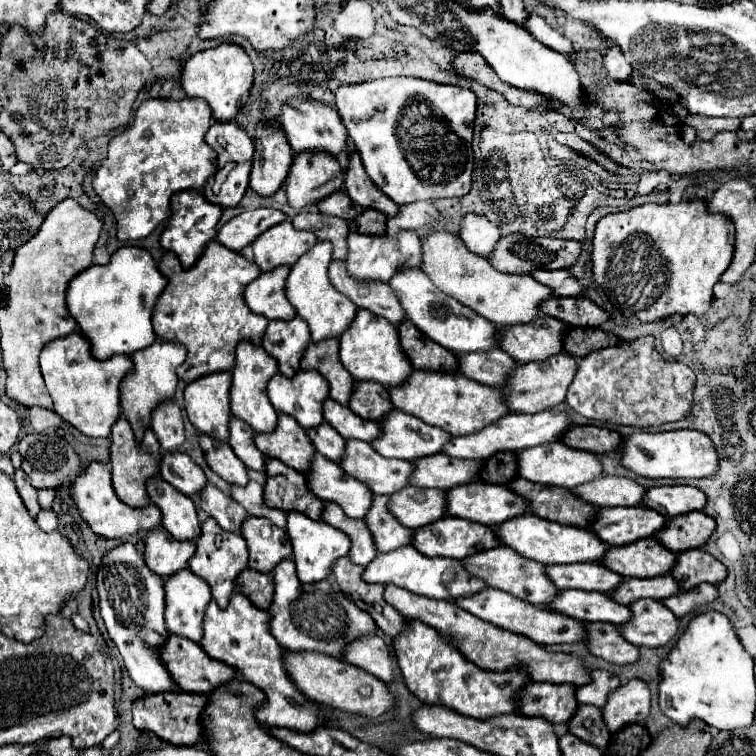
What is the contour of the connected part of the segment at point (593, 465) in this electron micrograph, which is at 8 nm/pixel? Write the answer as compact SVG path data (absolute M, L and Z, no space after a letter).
M548 442L548 444L518 450L516 458L518 458L518 474L530 482L536 482L536 484L574 488L574 486L580 486L584 482L592 482L594 478L604 476L602 464L592 452L568 448L562 442Z

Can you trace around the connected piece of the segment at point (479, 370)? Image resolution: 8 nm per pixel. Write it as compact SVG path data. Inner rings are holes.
M498 348L458 354L458 372L484 386L500 386L514 366L516 362Z

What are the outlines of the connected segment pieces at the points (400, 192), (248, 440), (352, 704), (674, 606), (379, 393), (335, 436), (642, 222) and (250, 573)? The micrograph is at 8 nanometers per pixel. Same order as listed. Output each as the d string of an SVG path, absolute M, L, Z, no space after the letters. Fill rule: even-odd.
M382 78L340 86L336 110L370 180L398 206L470 192L476 94L422 78Z
M236 416L230 418L230 438L228 438L228 444L232 446L236 456L248 468L258 470L258 472L266 472L264 454L260 454L260 450L254 444L254 430L244 420L240 420Z
M284 652L284 668L286 668L286 674L290 676L290 680L308 700L342 710L342 712L376 718L376 716L382 716L386 710L390 710L394 704L394 698L382 680L376 680L372 674L368 674L360 668L354 668L354 666L346 664L344 660L338 660L328 654ZM366 690L368 690L368 694L362 694Z
M702 582L700 586L696 586L692 590L684 590L684 592L680 590L678 594L662 600L662 604L666 608L670 608L676 616L684 616L684 614L694 612L696 608L700 608L700 606L716 600L716 596L718 596L716 586L708 584L708 582Z
M356 380L348 406L362 418L380 420L386 412L390 412L392 402L388 398L388 390L380 386L380 382L358 382Z
M322 422L310 430L306 430L312 446L316 448L316 452L320 452L324 458L338 462L342 452L344 452L344 444L346 440L340 438L340 434L336 430L332 430L332 426L328 426L328 422Z
M682 200L680 204L644 204L628 212L608 214L596 224L592 240L592 274L596 284L624 316L636 316L640 322L664 320L674 314L702 316L710 308L712 288L728 268L732 252L732 220L708 212L706 202Z
M246 568L236 578L236 592L244 594L256 608L268 610L268 606L272 604L274 582L270 574L262 574L262 572Z

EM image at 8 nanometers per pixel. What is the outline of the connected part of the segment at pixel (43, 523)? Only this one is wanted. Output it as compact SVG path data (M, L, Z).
M42 510L42 512L38 514L36 522L38 522L38 526L40 526L44 532L52 532L52 530L56 530L56 526L58 526L58 518L56 518L54 510Z

